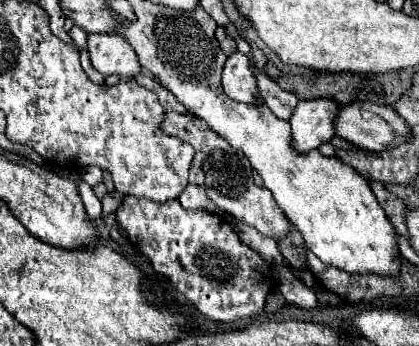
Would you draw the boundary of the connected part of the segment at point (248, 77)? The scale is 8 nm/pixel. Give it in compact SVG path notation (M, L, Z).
M236 51L230 55L222 69L222 87L224 93L240 103L258 103L258 83L250 65L250 57Z

